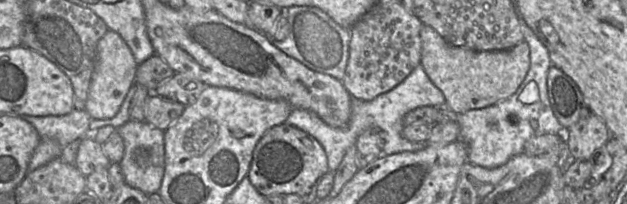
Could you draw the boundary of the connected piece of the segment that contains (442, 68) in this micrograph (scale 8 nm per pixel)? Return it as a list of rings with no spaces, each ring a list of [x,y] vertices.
[[[424,24],[420,30],[420,39],[420,64],[433,84],[444,94],[445,109],[450,115],[485,108],[509,98],[518,90],[530,67],[530,48],[525,41],[509,50],[476,51],[451,45],[432,27]]]

